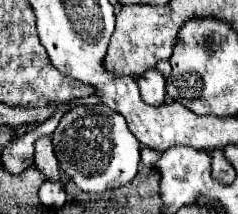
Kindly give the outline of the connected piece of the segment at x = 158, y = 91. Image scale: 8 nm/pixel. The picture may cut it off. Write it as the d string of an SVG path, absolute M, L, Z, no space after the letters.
M149 68L143 74L139 74L137 76L137 84L139 84L139 90L141 90L141 98L147 104L151 104L151 106L163 104L163 98L165 98L165 76L157 68Z

